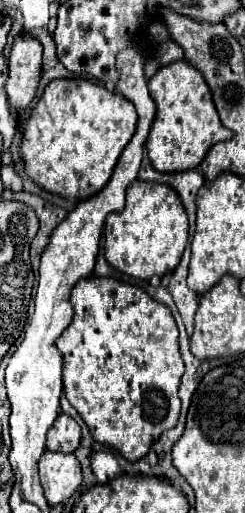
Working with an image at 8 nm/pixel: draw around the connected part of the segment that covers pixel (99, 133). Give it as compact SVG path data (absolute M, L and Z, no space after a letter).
M82 77L54 79L46 85L22 133L26 173L50 193L88 199L108 183L120 153L134 135L136 121L134 105L120 93Z

